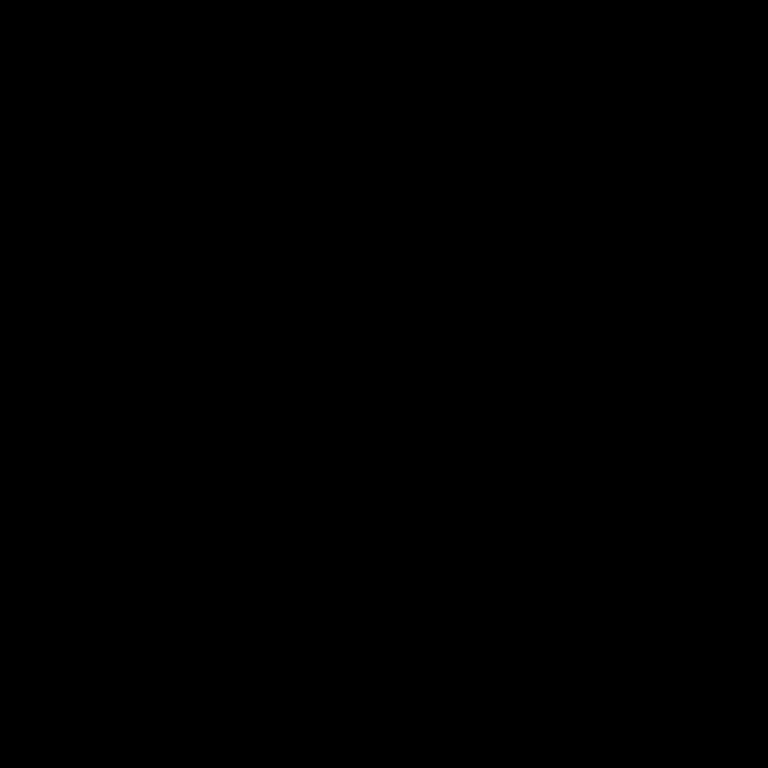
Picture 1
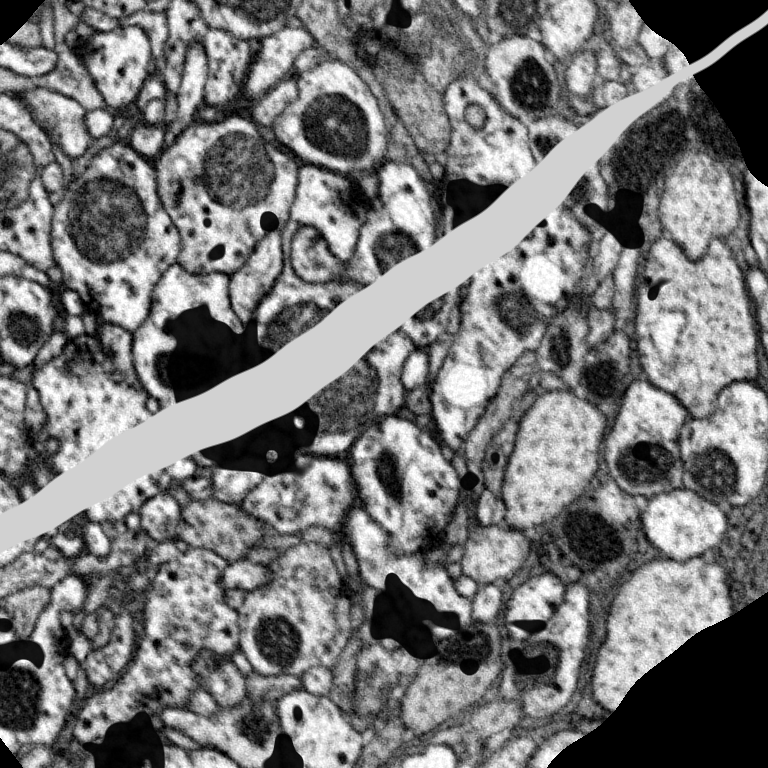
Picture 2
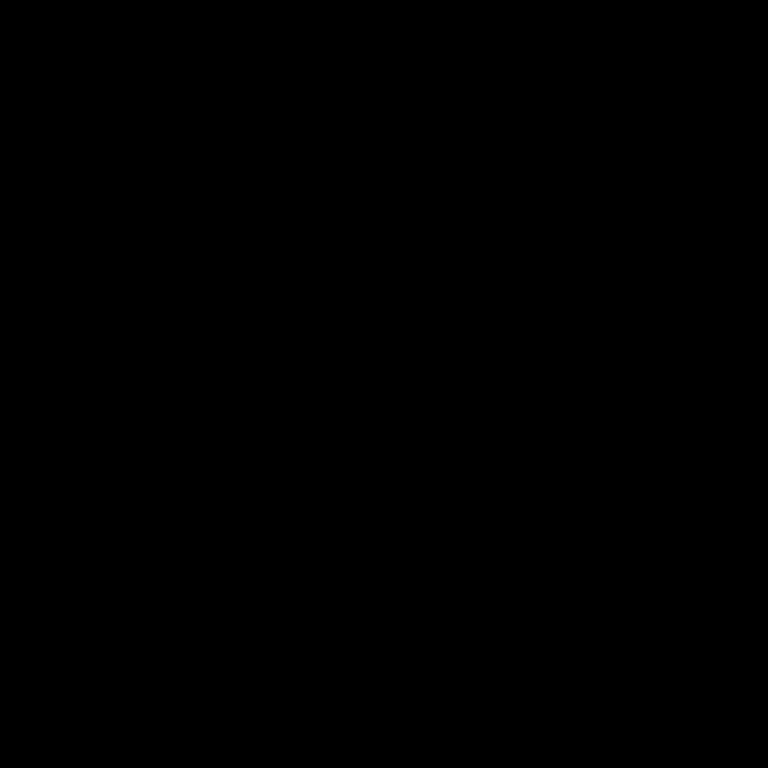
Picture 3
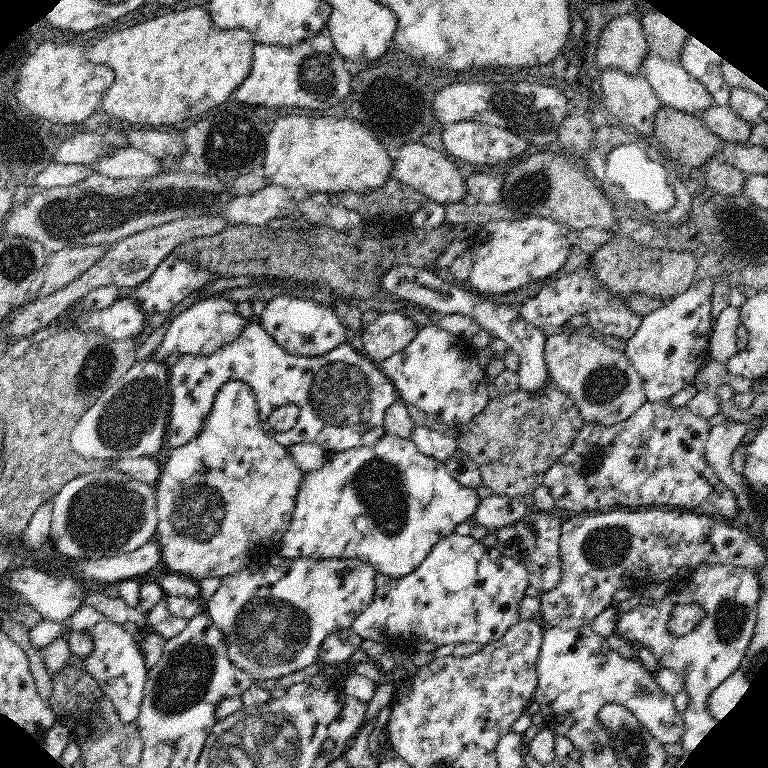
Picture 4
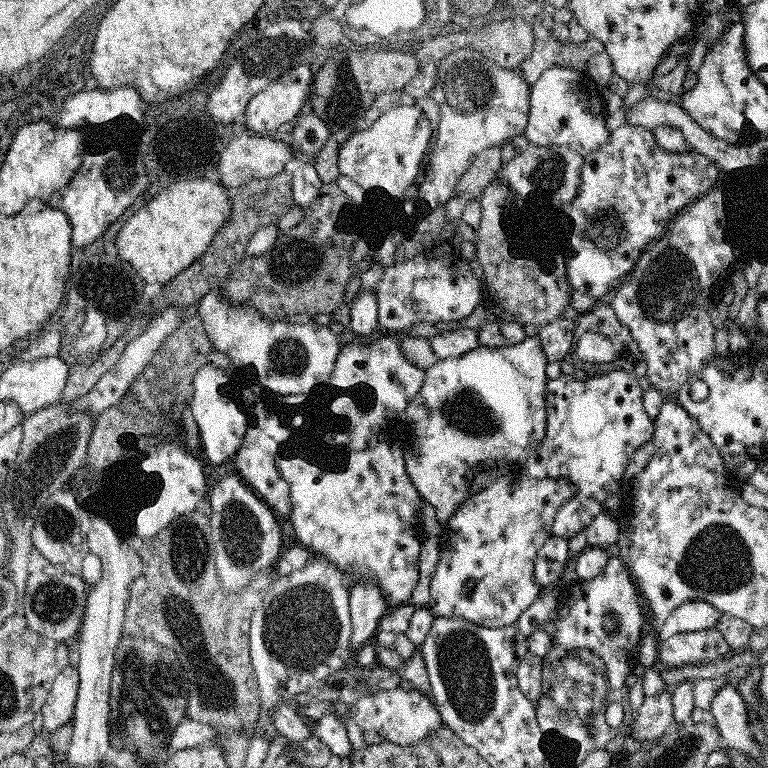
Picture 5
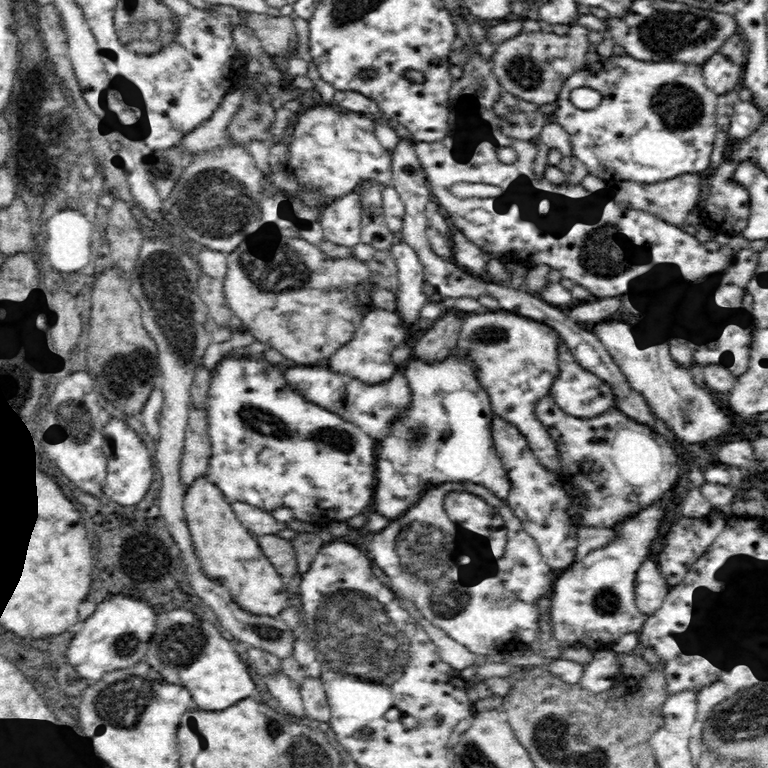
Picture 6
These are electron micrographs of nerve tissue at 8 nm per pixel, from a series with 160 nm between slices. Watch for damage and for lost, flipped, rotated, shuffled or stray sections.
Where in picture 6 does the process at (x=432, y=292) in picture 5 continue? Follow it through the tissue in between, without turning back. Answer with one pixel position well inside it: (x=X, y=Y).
(x=367, y=357)

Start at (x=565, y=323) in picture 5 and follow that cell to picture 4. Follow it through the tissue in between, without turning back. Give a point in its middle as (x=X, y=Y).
(x=494, y=512)

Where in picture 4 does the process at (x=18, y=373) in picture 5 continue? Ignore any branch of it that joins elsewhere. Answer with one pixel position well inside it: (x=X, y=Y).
(x=126, y=163)

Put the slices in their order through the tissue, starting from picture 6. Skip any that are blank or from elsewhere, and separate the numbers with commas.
6, 2, 4, 5

